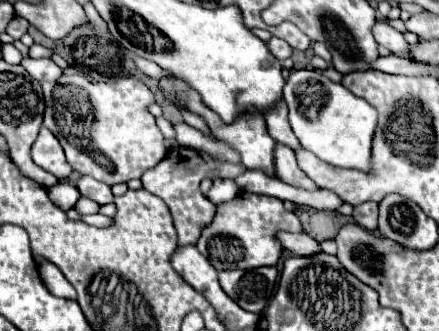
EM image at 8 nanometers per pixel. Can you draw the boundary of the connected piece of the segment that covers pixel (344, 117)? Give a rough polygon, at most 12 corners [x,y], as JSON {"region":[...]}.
{"region":[[313,69],[283,87],[303,149],[371,173],[377,111]]}

